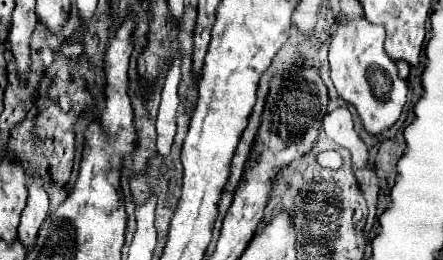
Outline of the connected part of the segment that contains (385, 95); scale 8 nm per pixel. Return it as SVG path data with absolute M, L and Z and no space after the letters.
M341 16L333 26L329 48L331 80L339 96L347 104L355 106L365 132L373 136L389 130L399 120L399 114L407 102L407 82L399 78L395 62L385 54L383 40L383 26L367 20L347 20Z

